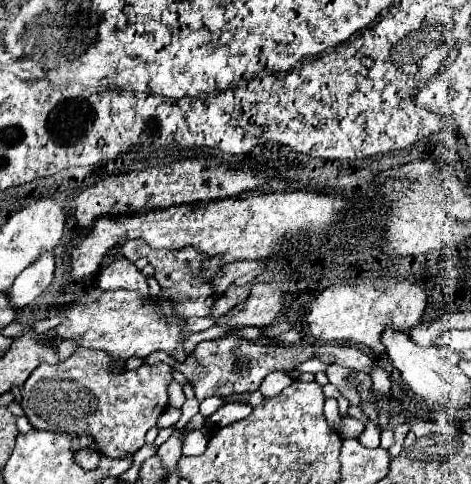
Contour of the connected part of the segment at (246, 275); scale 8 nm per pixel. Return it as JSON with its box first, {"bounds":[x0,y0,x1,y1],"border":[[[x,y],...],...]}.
{"bounds":[212,260,264,296],"border":[[[257,260],[235,261],[232,264],[226,264],[220,274],[212,280],[214,284],[214,294],[222,296],[230,284],[244,286],[252,282],[258,274],[264,271],[264,264]]]}

